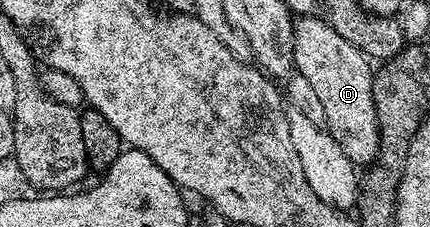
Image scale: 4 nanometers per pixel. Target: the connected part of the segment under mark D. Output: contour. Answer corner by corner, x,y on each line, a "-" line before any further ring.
296,17
293,28
293,48
295,49
294,69
309,84
313,84
321,104
325,108
325,127
328,134
341,144
341,152
356,167
363,168
374,162
379,155
379,125
373,104
372,63
349,40
344,40
338,32
333,32
329,24
316,18

